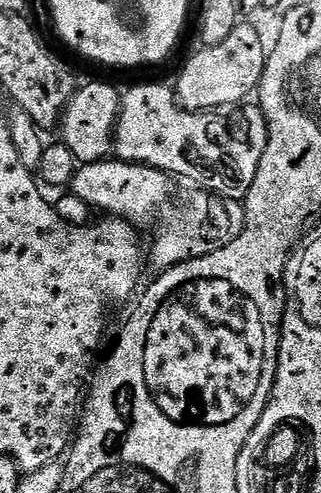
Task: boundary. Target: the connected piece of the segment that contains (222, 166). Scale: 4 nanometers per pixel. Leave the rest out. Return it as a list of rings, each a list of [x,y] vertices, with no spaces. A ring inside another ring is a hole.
[[[140,84],[130,89],[128,92],[126,90],[121,97],[120,116],[116,123],[116,135],[113,138],[113,151],[115,157],[119,161],[154,167],[156,170],[161,170],[176,178],[179,178],[180,176],[182,178],[194,180],[196,183],[201,185],[199,186],[201,189],[204,189],[209,193],[216,193],[222,198],[242,200],[247,197],[249,189],[253,186],[254,177],[257,175],[258,164],[261,163],[262,152],[265,151],[266,144],[268,143],[268,122],[265,119],[264,113],[261,112],[257,105],[248,105],[249,104],[244,104],[237,107],[231,113],[233,115],[228,119],[222,117],[222,114],[216,112],[185,110],[176,103],[175,91],[169,85],[167,87],[164,84]]]

